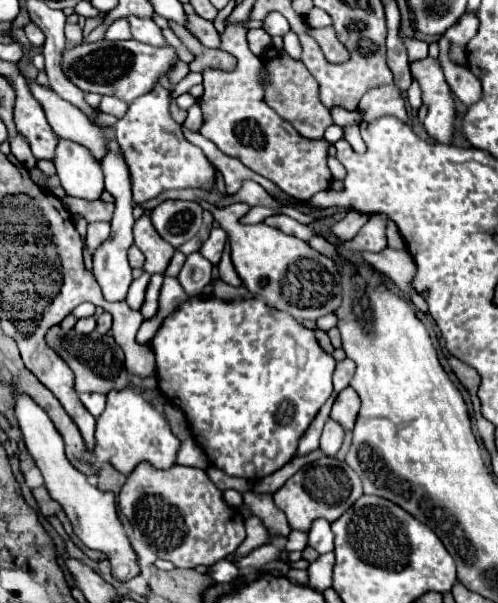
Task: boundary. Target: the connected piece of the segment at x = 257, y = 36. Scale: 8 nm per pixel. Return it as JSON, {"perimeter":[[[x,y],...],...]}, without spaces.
{"perimeter":[[[250,29],[248,31],[248,45],[260,57],[272,45],[272,39],[270,39],[270,35],[264,29]]]}

